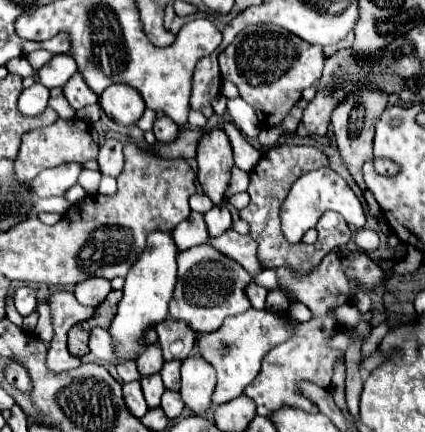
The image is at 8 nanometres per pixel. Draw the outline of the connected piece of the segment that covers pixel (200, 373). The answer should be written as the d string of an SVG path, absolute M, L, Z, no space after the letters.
M200 356L182 360L182 400L192 414L204 414L212 408L212 394L216 386L216 370Z

